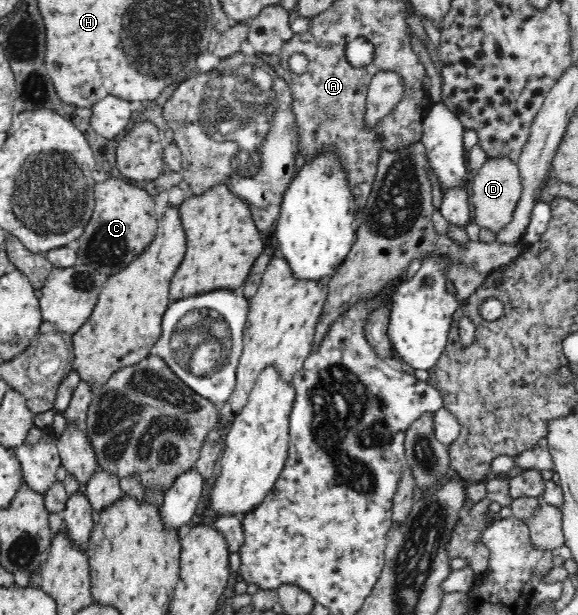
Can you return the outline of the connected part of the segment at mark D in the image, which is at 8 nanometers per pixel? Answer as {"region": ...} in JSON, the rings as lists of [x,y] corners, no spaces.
{"region":[[[507,156],[487,158],[474,176],[472,184],[473,219],[477,225],[486,227],[497,235],[499,230],[512,220],[522,192],[522,179],[518,164]]]}

